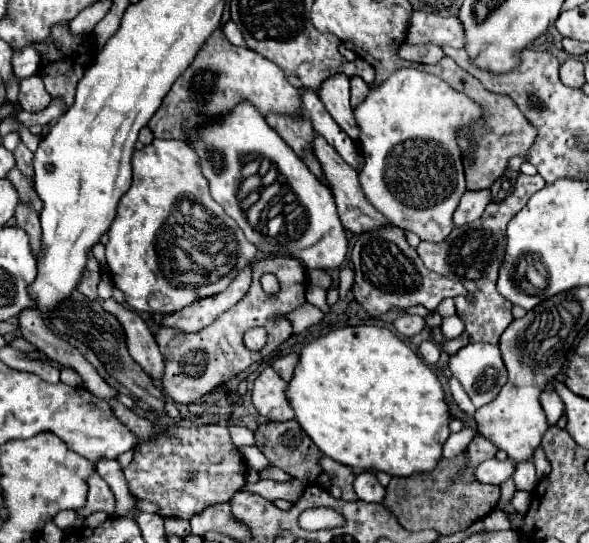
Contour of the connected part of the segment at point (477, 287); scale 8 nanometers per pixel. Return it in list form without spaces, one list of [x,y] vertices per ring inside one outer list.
[[[520,174],[514,190],[500,202],[490,202],[484,210],[484,214],[462,228],[454,228],[450,236],[444,242],[420,242],[418,256],[422,258],[424,266],[432,272],[438,272],[454,282],[462,282],[462,286],[476,296],[474,304],[468,304],[464,296],[456,296],[456,314],[464,322],[464,332],[452,340],[445,340],[441,328],[436,327],[431,331],[432,339],[450,356],[456,354],[462,346],[472,344],[472,342],[488,342],[488,344],[498,344],[502,332],[508,328],[508,324],[514,320],[512,318],[512,304],[498,294],[496,290],[496,278],[498,278],[498,268],[504,260],[504,250],[506,250],[506,226],[508,222],[526,206],[530,196],[544,188],[546,182],[540,176],[526,176]]]

